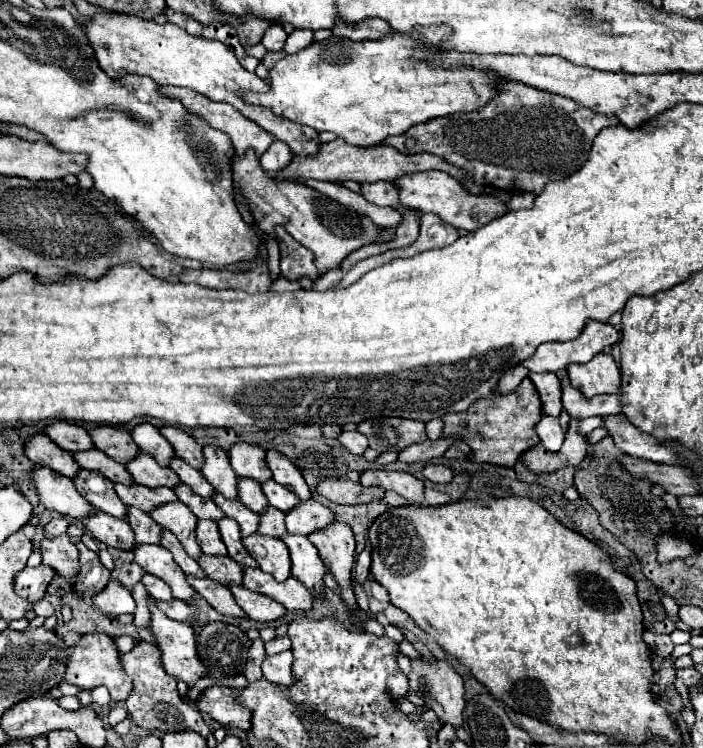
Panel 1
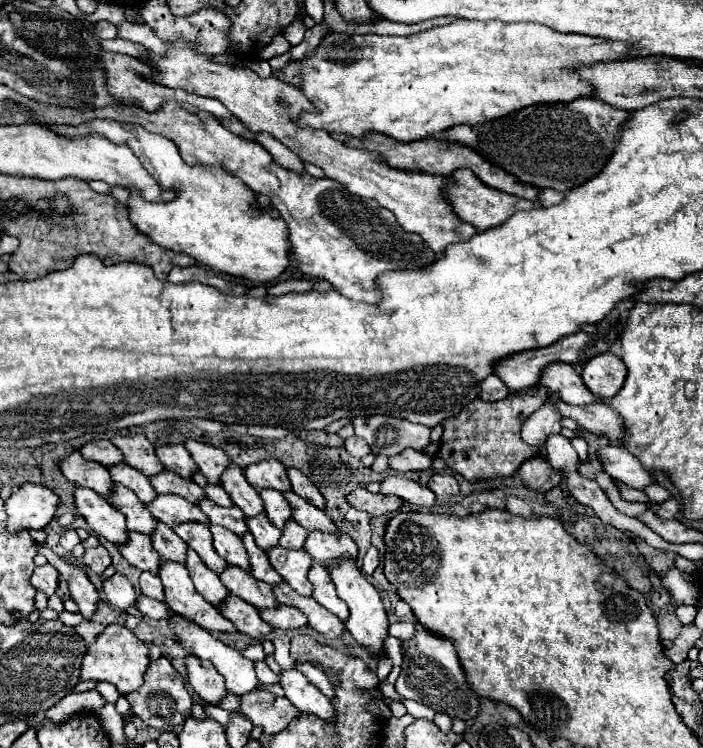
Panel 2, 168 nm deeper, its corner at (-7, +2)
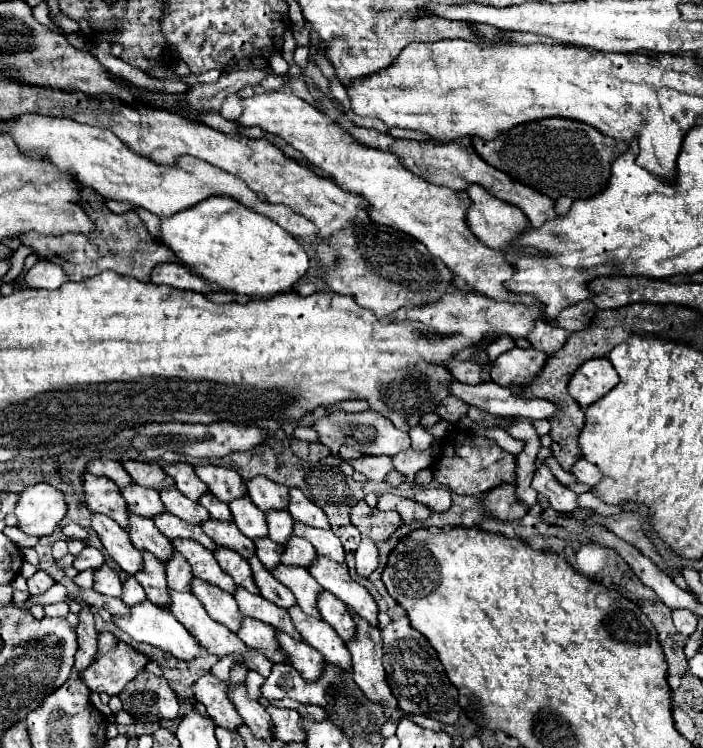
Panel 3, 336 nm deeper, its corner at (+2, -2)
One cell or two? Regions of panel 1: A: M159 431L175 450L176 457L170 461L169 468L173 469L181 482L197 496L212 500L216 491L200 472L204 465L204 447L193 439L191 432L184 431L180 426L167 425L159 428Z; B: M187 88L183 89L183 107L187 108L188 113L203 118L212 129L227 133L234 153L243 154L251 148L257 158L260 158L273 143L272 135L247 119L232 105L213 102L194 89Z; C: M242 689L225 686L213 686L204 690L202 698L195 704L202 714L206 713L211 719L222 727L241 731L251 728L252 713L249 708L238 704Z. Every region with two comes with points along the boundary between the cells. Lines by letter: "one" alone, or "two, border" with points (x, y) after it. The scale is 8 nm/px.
A: two, border (176, 456), (179, 456), (199, 470)
B: one
C: one

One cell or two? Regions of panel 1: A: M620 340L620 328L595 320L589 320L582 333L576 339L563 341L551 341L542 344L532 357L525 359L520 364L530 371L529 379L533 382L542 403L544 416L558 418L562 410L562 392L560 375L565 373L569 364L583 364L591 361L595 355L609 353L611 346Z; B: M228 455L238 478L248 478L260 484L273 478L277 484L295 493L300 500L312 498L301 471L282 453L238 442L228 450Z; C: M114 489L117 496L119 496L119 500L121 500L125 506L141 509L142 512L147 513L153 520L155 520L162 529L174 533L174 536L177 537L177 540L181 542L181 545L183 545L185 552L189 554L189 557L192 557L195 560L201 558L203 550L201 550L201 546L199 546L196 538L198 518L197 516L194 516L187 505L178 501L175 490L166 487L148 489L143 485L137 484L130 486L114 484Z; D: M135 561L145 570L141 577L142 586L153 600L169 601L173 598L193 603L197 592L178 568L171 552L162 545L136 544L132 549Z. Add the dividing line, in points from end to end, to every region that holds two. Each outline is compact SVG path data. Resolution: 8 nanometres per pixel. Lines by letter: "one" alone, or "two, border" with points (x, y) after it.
A: two, border (530, 373), (554, 372), (559, 375)
B: two, border (266, 450), (265, 462), (272, 477)
C: two, border (177, 501), (161, 504), (147, 513)
D: two, border (145, 573), (148, 572), (160, 578), (169, 587), (170, 593), (174, 597)

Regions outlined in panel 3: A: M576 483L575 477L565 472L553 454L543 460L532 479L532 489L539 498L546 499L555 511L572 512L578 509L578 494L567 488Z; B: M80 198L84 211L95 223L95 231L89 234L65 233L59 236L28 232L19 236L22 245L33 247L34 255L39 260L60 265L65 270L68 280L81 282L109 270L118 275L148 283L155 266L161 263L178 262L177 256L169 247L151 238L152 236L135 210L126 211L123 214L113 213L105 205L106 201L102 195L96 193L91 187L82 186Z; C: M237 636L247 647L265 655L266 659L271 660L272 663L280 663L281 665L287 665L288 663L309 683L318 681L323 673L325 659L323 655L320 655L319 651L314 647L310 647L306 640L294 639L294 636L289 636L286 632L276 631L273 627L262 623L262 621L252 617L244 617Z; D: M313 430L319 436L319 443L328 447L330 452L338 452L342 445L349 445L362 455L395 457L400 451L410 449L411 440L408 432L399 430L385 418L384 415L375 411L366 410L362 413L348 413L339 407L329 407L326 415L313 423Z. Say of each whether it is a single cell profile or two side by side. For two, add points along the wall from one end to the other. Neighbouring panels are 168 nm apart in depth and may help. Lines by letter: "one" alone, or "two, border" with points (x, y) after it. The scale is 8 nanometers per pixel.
A: two, border (541, 464), (546, 464), (550, 472), (566, 486)
B: one
C: two, border (276, 631), (276, 640), (288, 663)
D: one

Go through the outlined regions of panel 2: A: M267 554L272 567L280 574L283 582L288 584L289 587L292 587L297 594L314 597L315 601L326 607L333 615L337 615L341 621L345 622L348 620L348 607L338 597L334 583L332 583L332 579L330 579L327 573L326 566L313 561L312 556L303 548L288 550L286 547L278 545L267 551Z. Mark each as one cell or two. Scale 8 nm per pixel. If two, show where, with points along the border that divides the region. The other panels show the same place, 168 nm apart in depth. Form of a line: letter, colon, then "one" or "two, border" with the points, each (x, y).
A: two, border (313, 561), (306, 573), (306, 578), (312, 588), (311, 596)

